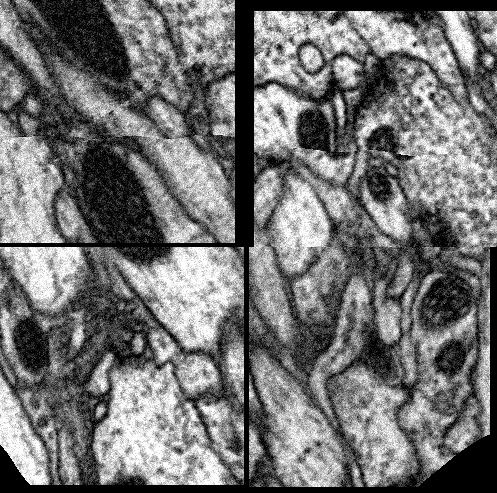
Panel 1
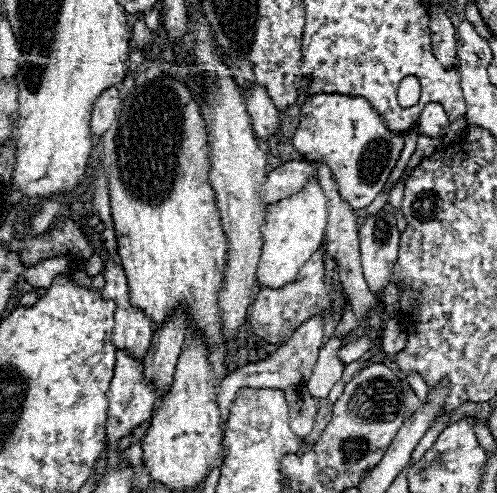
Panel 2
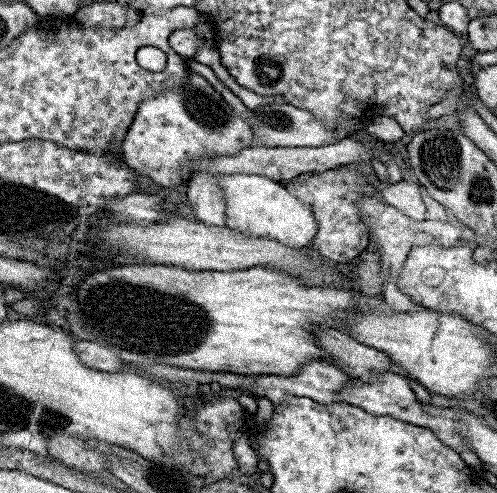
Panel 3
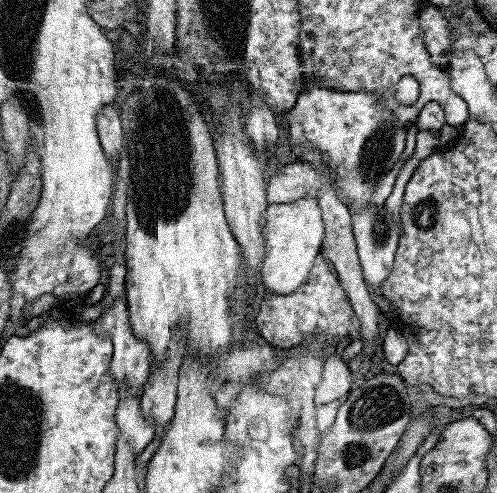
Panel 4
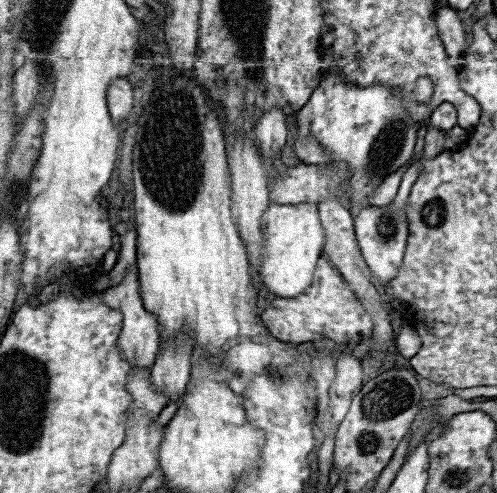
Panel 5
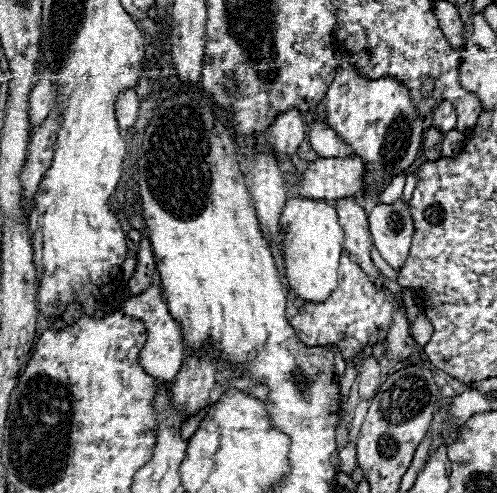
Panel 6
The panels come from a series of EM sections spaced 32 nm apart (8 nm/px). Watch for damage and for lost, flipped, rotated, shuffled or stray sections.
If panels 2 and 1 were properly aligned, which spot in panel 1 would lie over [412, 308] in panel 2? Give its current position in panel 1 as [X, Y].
[440, 228]

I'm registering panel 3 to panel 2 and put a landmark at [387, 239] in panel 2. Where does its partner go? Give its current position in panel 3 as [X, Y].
[291, 117]

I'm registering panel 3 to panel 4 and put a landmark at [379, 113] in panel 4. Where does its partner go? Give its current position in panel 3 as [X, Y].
[163, 91]

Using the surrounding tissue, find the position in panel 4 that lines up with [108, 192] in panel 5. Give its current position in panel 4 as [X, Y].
[101, 229]

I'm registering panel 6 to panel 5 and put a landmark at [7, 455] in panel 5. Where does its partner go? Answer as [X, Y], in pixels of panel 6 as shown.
[32, 490]

